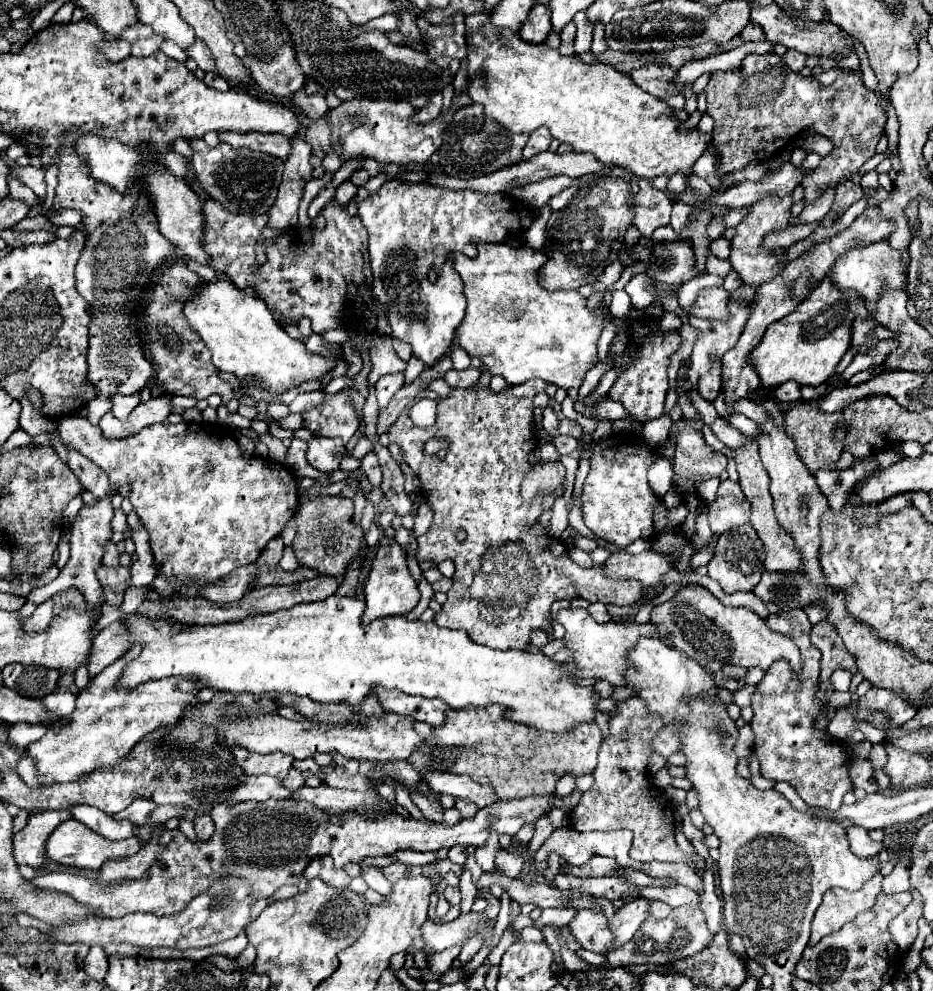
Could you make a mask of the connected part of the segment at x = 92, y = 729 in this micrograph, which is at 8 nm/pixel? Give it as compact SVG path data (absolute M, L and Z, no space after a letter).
M140 646L130 648L122 658L90 680L90 686L76 698L76 710L58 720L60 732L52 728L44 738L28 744L24 756L16 764L18 776L30 788L44 788L58 782L74 782L90 772L118 764L138 742L162 726L174 726L180 712L188 710L200 690L196 678L166 678L149 681L136 688L116 688L116 680L130 658L140 654Z

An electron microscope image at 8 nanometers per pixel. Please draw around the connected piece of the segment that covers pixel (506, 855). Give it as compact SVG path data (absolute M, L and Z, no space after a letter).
M498 848L498 852L496 852L496 866L506 876L518 876L520 870L524 868L524 856L520 852L508 852L504 848Z

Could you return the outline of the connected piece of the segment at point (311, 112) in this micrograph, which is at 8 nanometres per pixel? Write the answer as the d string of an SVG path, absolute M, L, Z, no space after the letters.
M298 90L294 96L292 96L292 102L298 104L302 108L302 112L310 118L310 120L318 120L322 116L326 116L328 112L328 104L324 100L322 94L306 94L302 90Z

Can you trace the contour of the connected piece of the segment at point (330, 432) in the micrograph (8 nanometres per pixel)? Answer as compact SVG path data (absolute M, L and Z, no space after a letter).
M330 394L326 398L326 404L316 406L304 414L306 428L312 430L316 436L326 436L326 438L342 438L344 444L354 436L358 430L358 418L356 410L350 402L348 394Z

